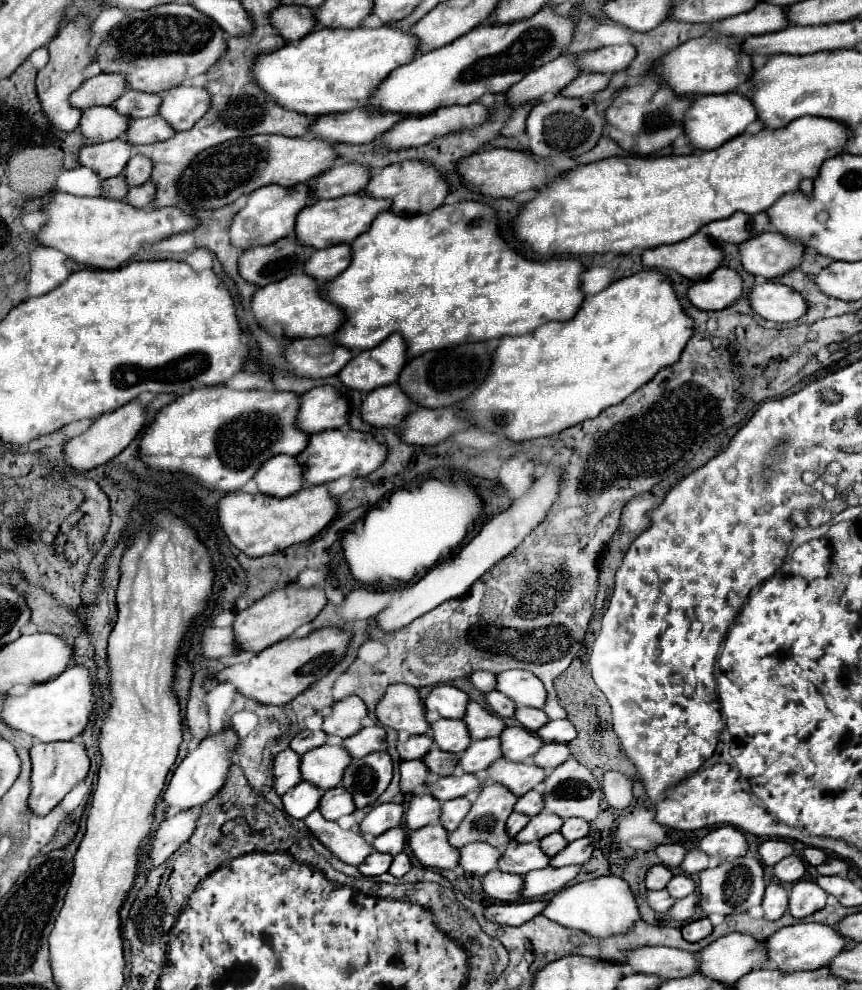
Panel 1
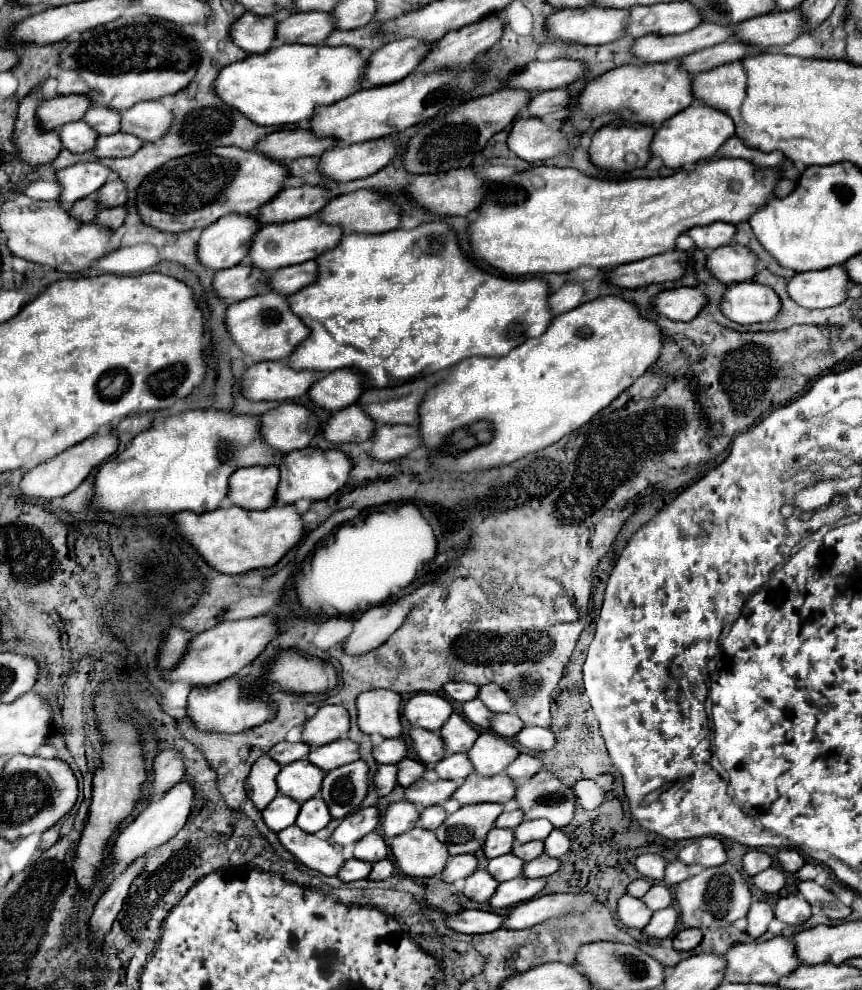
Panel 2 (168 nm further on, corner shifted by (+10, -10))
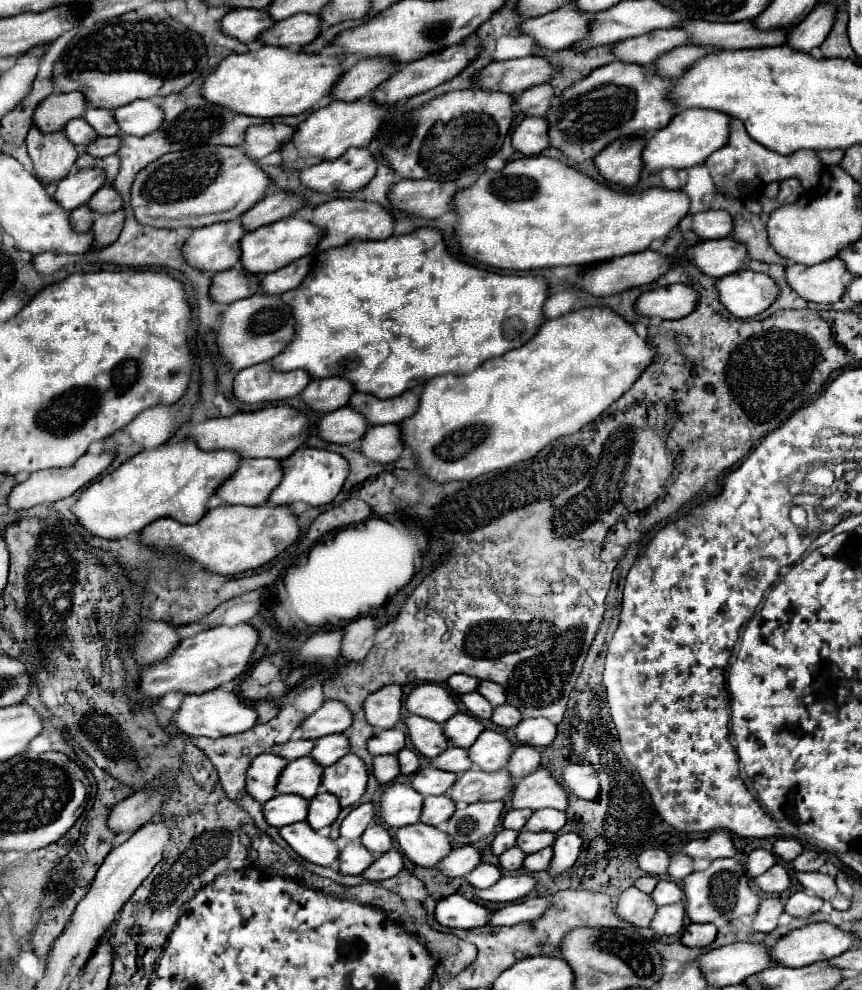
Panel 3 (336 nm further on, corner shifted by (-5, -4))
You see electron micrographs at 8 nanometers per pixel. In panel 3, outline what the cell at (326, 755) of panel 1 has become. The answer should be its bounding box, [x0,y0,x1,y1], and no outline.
[277,756,323,800]

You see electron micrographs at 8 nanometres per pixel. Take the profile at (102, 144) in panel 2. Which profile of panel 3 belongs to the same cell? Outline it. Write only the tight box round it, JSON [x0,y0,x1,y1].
[85,136,121,158]

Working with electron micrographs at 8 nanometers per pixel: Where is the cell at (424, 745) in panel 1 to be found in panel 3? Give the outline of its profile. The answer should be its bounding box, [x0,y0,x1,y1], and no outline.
[367,728,405,756]

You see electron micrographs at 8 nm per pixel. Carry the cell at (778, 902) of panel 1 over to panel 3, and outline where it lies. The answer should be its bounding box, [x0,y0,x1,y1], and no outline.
[753,898,783,932]

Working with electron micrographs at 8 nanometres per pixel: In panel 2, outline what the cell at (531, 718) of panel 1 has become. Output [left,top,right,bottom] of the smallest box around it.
[490,714,524,738]

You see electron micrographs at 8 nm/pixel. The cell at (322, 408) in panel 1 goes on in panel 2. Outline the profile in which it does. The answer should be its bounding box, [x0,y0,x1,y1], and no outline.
[260,404,318,452]

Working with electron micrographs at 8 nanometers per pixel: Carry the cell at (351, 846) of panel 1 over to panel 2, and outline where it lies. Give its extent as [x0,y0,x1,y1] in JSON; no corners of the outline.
[278,824,344,876]

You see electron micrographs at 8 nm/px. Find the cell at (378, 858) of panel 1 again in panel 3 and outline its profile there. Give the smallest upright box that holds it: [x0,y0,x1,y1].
[339,846,377,874]

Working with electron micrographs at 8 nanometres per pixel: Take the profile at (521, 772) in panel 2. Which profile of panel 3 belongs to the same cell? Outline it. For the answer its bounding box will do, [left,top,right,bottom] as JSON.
[509,746,541,778]

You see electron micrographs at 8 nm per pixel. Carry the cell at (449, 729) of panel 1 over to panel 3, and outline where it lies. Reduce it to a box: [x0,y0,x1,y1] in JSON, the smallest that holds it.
[405,716,449,758]

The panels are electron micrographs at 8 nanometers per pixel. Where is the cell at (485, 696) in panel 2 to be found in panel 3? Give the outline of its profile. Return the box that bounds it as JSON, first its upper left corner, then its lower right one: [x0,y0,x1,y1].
[477,682,507,706]

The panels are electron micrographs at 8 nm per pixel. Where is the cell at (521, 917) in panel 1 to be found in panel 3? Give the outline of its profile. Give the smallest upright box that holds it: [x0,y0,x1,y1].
[435,894,491,928]

